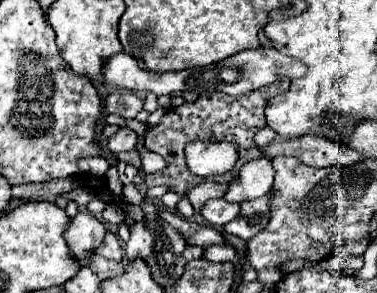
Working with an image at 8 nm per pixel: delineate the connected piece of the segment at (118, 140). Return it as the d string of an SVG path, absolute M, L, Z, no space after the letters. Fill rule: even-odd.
M120 128L110 140L108 140L108 150L110 152L122 152L122 150L132 150L136 146L136 134L130 128Z

